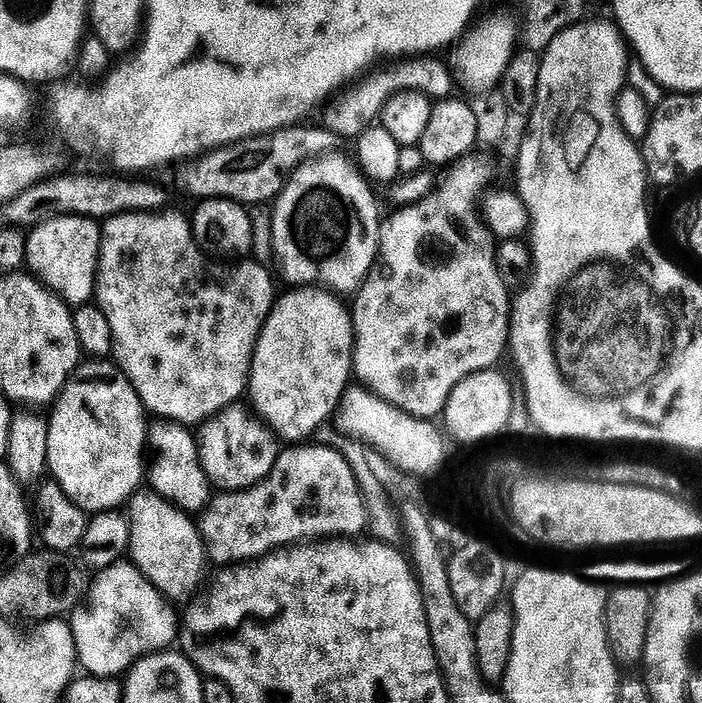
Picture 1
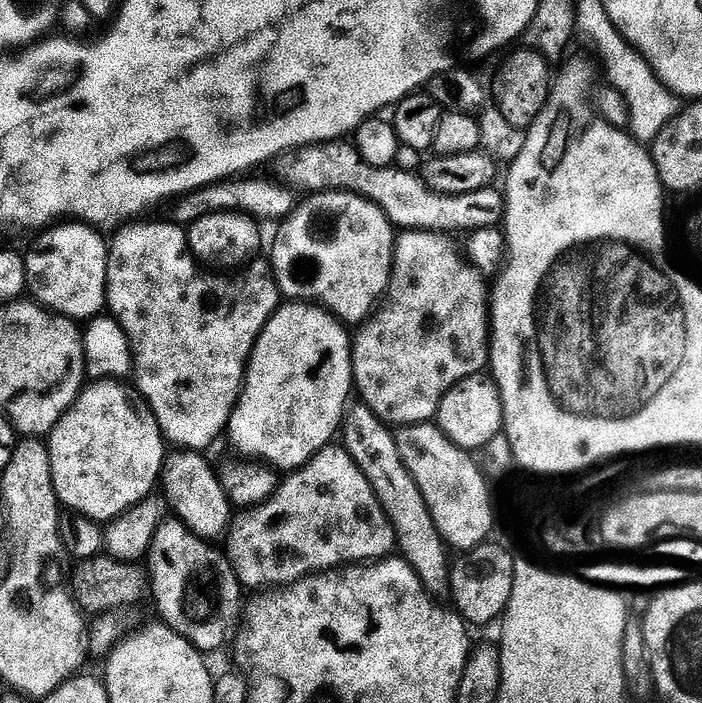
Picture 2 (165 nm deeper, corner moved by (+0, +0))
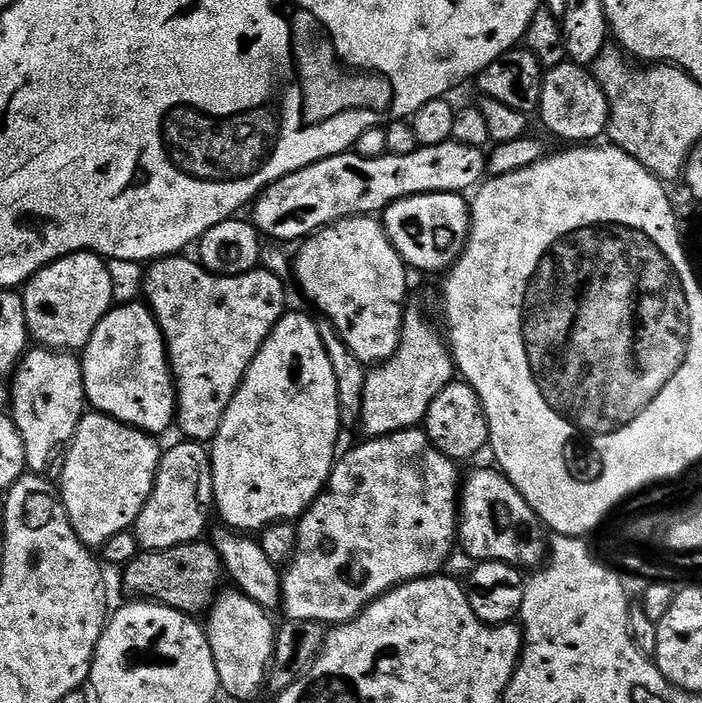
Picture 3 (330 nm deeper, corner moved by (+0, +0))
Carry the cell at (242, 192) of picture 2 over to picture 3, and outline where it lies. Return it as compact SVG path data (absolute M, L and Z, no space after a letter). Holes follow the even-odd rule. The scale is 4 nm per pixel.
M454 139L442 142L438 146L422 146L418 150L414 150L414 154L402 154L401 156L390 156L385 154L378 158L362 158L361 156L357 156L355 151L349 150L347 152L340 152L337 156L331 156L325 160L314 162L310 166L306 166L294 174L288 174L286 178L278 178L278 182L274 182L270 187L265 188L264 191L256 197L250 208L250 213L252 212L250 220L251 223L255 225L257 231L265 237L268 235L273 236L276 240L296 240L295 242L303 242L307 240L309 236L313 236L315 232L319 232L320 229L328 227L329 224L336 224L340 220L349 220L351 216L372 216L373 214L383 213L384 209L389 208L393 202L396 200L405 200L407 196L425 196L431 192L467 193L467 188L469 188L469 190L475 189L477 185L485 179L487 171L488 157L485 149L459 144L459 142Z

